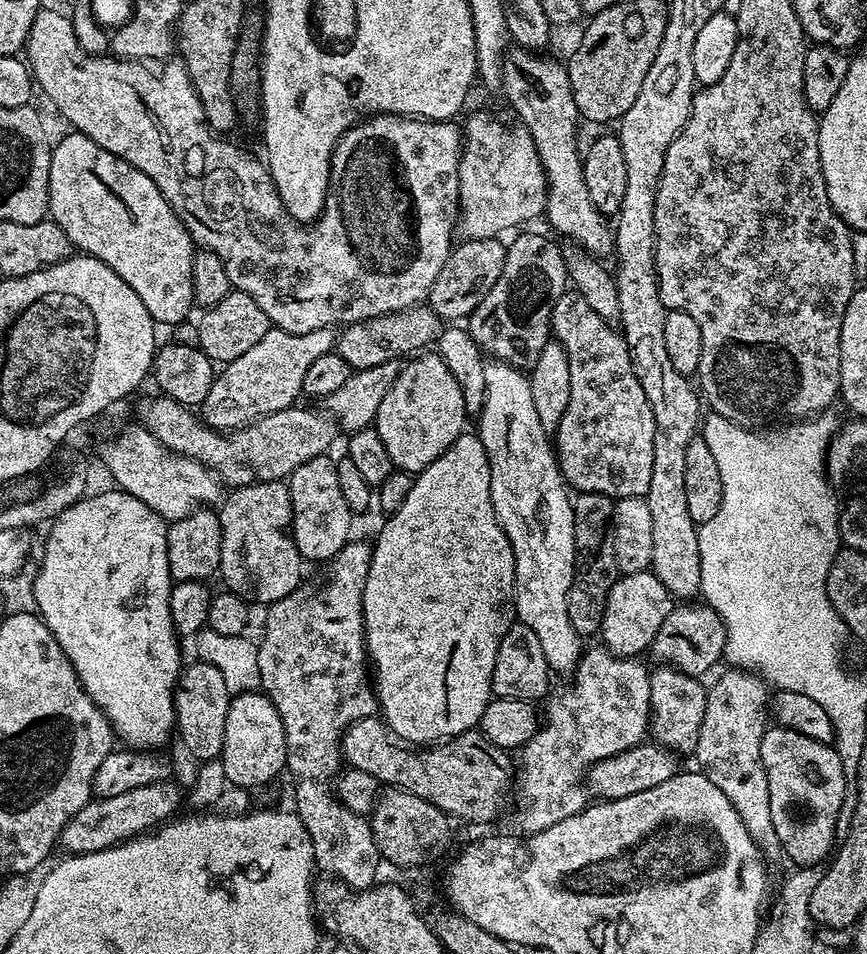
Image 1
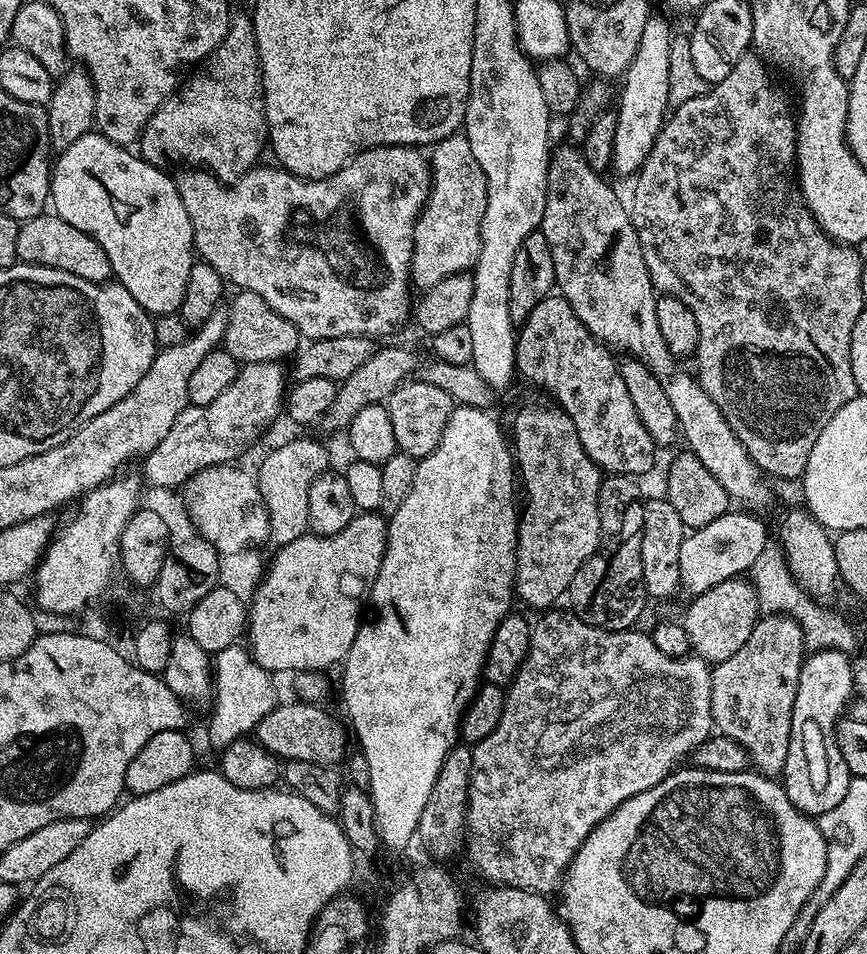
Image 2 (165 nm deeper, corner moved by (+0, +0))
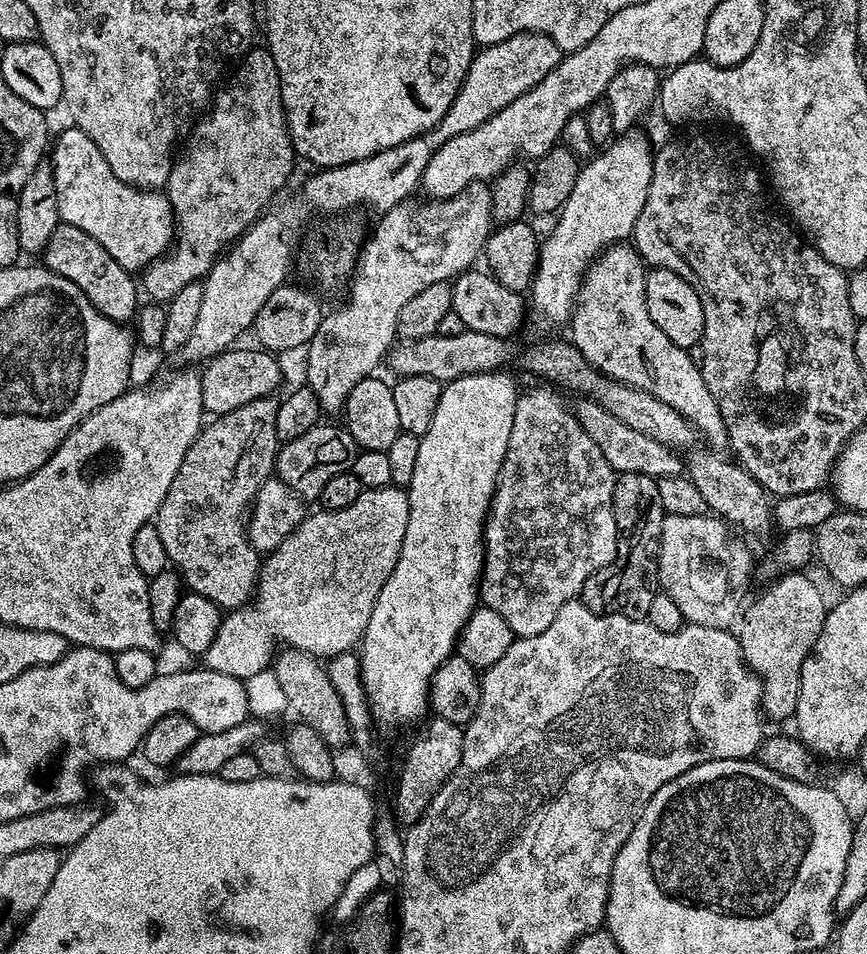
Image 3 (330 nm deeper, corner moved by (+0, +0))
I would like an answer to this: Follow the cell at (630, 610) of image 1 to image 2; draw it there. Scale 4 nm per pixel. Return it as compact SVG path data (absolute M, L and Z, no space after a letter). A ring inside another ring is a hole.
M729 510L722 514L722 518L714 518L714 522L710 522L710 526L702 526L701 528L689 531L685 535L682 542L682 550L678 554L680 585L683 593L687 597L697 596L705 593L706 590L712 589L720 582L735 579L748 571L764 553L764 549L769 547L768 528L759 520L759 515L753 514L748 510Z

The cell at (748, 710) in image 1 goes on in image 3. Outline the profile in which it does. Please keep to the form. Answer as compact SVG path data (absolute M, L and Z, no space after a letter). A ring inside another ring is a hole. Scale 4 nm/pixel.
M789 572L779 580L771 581L765 587L768 589L747 605L739 625L738 639L744 652L744 662L760 677L764 686L760 702L769 721L791 721L795 717L798 690L802 683L802 662L806 662L814 642L818 642L818 634L822 634L826 611L824 596L819 586L804 575L808 574Z

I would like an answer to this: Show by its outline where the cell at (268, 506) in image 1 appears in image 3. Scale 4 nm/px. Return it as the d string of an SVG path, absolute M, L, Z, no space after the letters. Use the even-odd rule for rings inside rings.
M339 423L316 424L302 438L294 438L279 445L276 453L275 475L291 492L295 492L305 502L315 501L322 494L322 486L334 478L334 474L342 474L351 469L357 454L357 446L348 429Z

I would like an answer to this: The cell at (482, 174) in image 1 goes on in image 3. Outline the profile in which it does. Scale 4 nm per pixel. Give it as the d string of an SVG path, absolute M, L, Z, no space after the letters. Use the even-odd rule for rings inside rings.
M477 182L466 186L458 194L445 200L429 199L428 204L415 204L409 198L401 204L395 204L389 212L383 213L376 224L376 233L371 233L360 254L356 271L347 289L348 301L344 308L337 312L329 311L318 326L318 334L306 345L308 352L307 387L318 398L321 409L325 413L339 413L343 409L346 398L358 382L377 371L379 364L385 363L386 357L397 343L398 314L402 314L402 306L421 292L426 286L434 286L434 282L453 281L463 272L469 271L477 259L481 259L484 243L494 230L492 219L492 190L487 183Z

